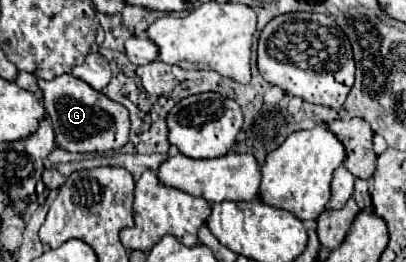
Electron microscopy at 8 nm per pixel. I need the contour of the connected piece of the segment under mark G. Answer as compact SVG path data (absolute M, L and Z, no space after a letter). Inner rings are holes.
M62 74L54 80L38 80L38 86L44 94L44 108L52 120L60 148L68 152L106 152L118 150L128 142L130 118L122 104L112 102L72 74Z

